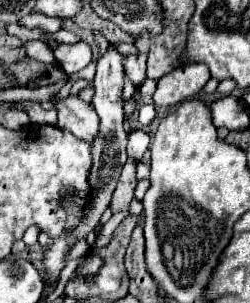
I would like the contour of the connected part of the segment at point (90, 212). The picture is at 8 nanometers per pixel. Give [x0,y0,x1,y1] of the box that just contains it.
[45,44,127,282]

